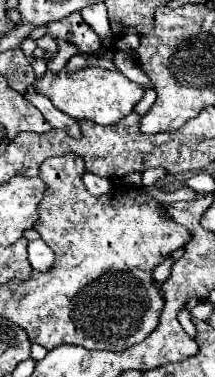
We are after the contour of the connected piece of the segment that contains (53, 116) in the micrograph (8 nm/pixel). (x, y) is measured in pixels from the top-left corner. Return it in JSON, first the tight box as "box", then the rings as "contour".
{"box":[25,93,81,139],"contour":[[[25,93],[25,99],[31,101],[31,103],[41,111],[41,115],[45,117],[47,123],[51,123],[51,127],[55,127],[55,129],[65,129],[73,139],[81,139],[79,123],[73,121],[71,117],[65,117],[65,113],[61,113],[59,109],[55,109],[53,103],[49,101],[49,97],[39,95],[39,93]]]}

